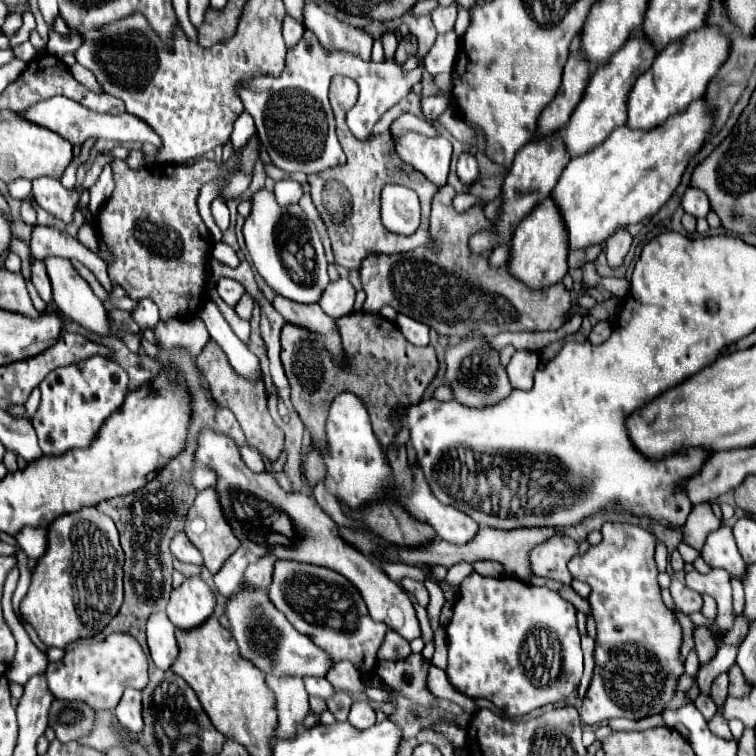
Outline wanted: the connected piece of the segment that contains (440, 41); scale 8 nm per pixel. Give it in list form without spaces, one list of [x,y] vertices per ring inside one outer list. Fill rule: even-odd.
[[[454,32],[438,34],[434,46],[430,48],[430,52],[422,60],[411,56],[403,64],[403,68],[404,70],[412,70],[421,66],[432,76],[436,76],[438,72],[452,72],[454,62],[456,62],[456,52],[458,52],[458,36]]]

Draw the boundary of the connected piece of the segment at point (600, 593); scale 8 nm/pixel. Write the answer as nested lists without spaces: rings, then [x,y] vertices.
[[[606,522],[602,526],[602,542],[590,546],[586,554],[574,556],[568,562],[568,570],[576,580],[590,584],[592,594],[588,598],[592,606],[592,616],[598,626],[596,638],[596,668],[592,684],[584,696],[580,708],[580,718],[584,724],[592,726],[606,722],[610,718],[644,718],[660,714],[676,690],[676,680],[682,676],[682,662],[678,660],[678,650],[682,644],[682,628],[674,614],[664,606],[658,586],[658,568],[654,562],[656,536],[640,526],[624,522]]]

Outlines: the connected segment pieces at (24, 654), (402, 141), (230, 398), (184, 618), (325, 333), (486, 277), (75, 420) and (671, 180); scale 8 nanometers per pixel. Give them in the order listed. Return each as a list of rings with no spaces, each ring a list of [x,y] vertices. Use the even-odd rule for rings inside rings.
[[[14,568],[8,578],[6,578],[6,586],[4,586],[4,598],[2,598],[2,608],[4,608],[4,618],[6,618],[6,624],[10,626],[16,642],[18,642],[18,650],[16,650],[16,656],[12,660],[12,666],[8,670],[8,680],[10,682],[16,682],[16,684],[26,684],[28,678],[36,676],[36,674],[42,674],[46,664],[48,664],[48,658],[42,650],[38,650],[38,646],[30,640],[28,632],[24,630],[24,626],[18,622],[14,610],[12,610],[12,594],[16,590],[16,584],[18,584],[18,568]]]
[[[404,132],[402,136],[392,136],[396,154],[428,176],[434,184],[444,184],[448,178],[452,144],[446,138],[428,138],[418,132]]]
[[[210,338],[208,344],[204,346],[204,350],[200,352],[200,356],[196,358],[196,366],[198,370],[204,374],[204,378],[208,380],[210,388],[212,388],[212,396],[214,400],[222,406],[228,408],[236,414],[240,426],[244,434],[247,436],[251,447],[256,448],[264,457],[270,461],[276,460],[282,452],[282,444],[284,444],[284,434],[270,418],[268,408],[266,408],[266,394],[264,394],[264,384],[250,384],[244,378],[240,378],[234,368],[230,366],[226,354],[222,352],[222,348]]]
[[[190,576],[178,588],[172,588],[166,614],[176,628],[182,630],[196,628],[212,612],[214,612],[214,596],[200,576]]]
[[[280,294],[274,296],[274,308],[292,324],[304,326],[316,336],[320,336],[326,344],[326,348],[336,356],[336,360],[342,360],[342,346],[340,346],[340,334],[336,330],[334,318],[324,314],[320,304],[296,304],[294,300],[288,300]]]
[[[444,184],[432,200],[430,236],[438,252],[416,248],[404,254],[370,254],[362,260],[360,284],[366,292],[364,312],[378,314],[384,306],[392,306],[396,312],[450,338],[462,338],[474,330],[492,338],[500,332],[558,330],[564,326],[572,308],[572,296],[562,282],[544,290],[530,290],[520,280],[512,280],[504,268],[490,268],[488,254],[472,254],[468,250],[470,236],[488,228],[490,220],[486,220],[480,206],[458,214],[452,208],[454,194],[454,188]]]
[[[100,354],[52,370],[40,384],[42,400],[32,418],[42,452],[58,456],[72,448],[86,448],[100,424],[122,406],[126,386],[128,374],[114,360]]]
[[[704,100],[692,102],[682,114],[670,116],[662,126],[656,126],[648,132],[636,132],[626,126],[620,126],[592,152],[572,158],[564,172],[560,174],[550,198],[554,200],[568,234],[568,250],[586,250],[588,246],[604,246],[606,240],[622,226],[638,224],[644,218],[654,216],[674,194],[680,178],[690,162],[690,158],[702,148],[704,136],[712,124],[712,108]]]

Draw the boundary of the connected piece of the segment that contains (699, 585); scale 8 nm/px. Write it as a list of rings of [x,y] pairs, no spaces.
[[[714,568],[708,574],[700,574],[696,570],[686,574],[686,586],[700,592],[710,594],[718,604],[716,624],[726,634],[734,624],[734,610],[732,610],[732,590],[730,590],[730,576],[726,570]]]

